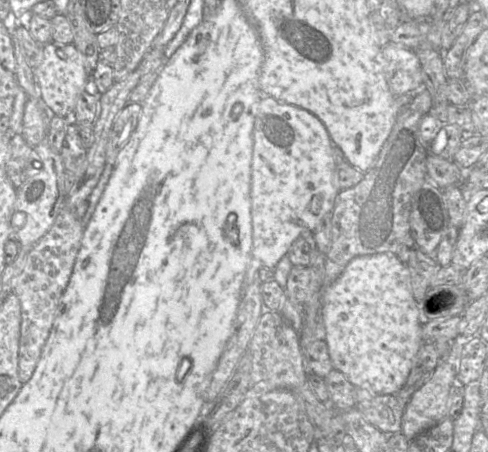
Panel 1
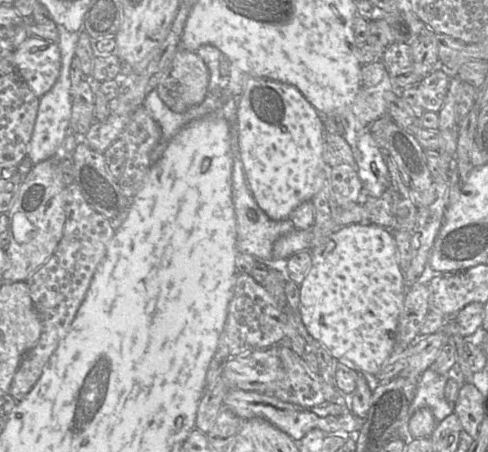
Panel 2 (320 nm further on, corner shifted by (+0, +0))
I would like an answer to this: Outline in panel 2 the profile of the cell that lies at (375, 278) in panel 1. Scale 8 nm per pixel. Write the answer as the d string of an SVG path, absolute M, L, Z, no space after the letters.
M371 223L351 224L340 228L310 252L312 265L300 285L299 313L305 328L337 362L351 366L358 373L375 376L394 351L397 326L407 291L392 231Z

